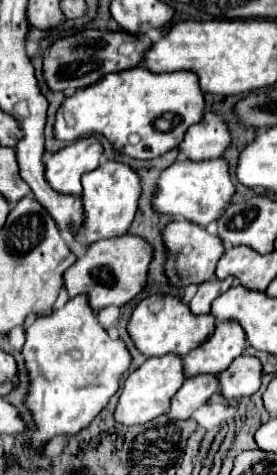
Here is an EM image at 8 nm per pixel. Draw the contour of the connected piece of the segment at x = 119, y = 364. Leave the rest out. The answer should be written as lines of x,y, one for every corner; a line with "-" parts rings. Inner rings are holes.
75,296
63,308
39,316
25,330
21,352
29,374
29,392
23,402
35,422
29,446
39,454
45,452
51,438
75,436
87,428
119,390
119,378
131,364
125,344
109,338
85,296

